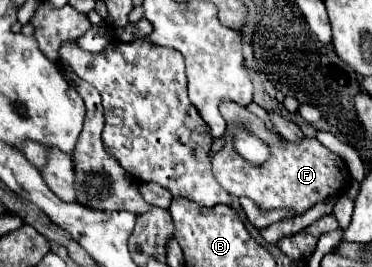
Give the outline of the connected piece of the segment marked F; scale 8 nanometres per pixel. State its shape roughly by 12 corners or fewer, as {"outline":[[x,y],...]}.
{"outline":[[221,101],[271,147],[255,167],[227,141],[213,175],[261,209],[305,213],[349,183],[343,159],[305,137],[281,143],[245,107]]}

